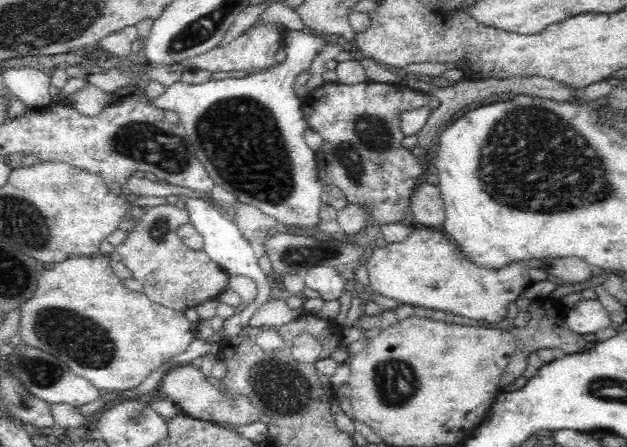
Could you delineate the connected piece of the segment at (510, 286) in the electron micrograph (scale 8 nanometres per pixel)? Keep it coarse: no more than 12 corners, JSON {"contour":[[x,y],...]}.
{"contour":[[433,227],[375,246],[367,288],[501,322],[528,268],[477,266]]}

